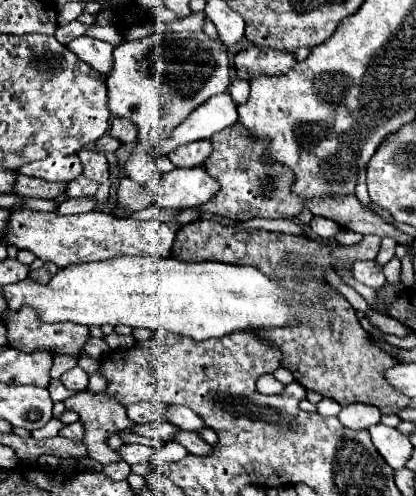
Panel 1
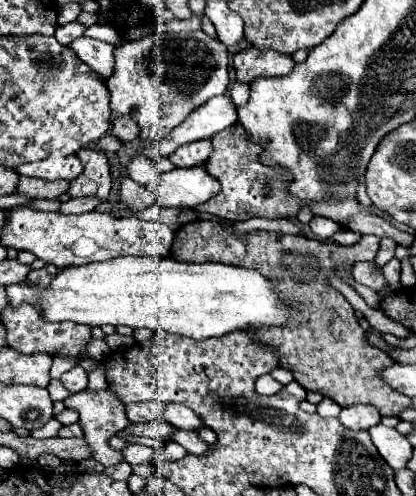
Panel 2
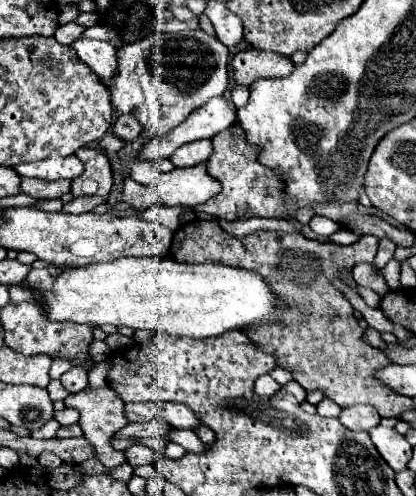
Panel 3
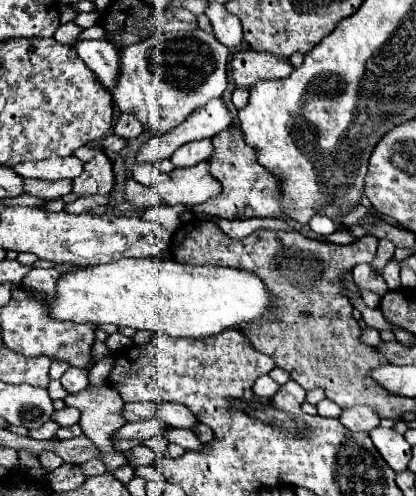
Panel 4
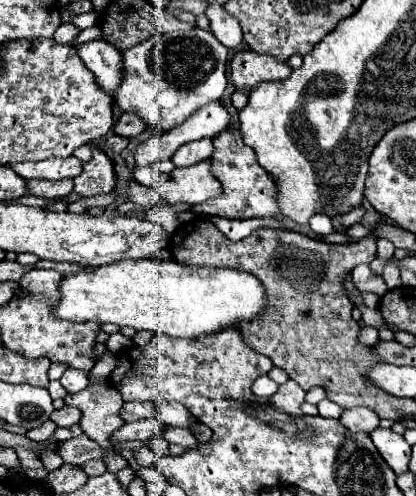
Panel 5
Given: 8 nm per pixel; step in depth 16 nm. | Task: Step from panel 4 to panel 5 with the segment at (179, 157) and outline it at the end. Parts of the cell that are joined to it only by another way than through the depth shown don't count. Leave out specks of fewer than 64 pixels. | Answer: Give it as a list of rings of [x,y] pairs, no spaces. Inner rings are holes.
[[[196,140],[196,142],[188,142],[184,146],[180,146],[174,156],[172,162],[174,166],[194,166],[198,162],[204,162],[212,156],[214,146],[212,140]]]

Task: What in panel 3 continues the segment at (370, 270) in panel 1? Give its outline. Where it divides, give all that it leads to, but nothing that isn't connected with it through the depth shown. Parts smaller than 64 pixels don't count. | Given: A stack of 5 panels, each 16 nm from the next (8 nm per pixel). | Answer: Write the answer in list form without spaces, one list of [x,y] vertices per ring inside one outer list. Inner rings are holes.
[[[360,262],[360,264],[356,264],[356,266],[352,268],[352,278],[354,278],[358,284],[362,284],[362,286],[366,286],[366,288],[372,288],[372,290],[378,292],[378,294],[384,294],[386,288],[388,288],[382,272],[380,272],[378,268],[374,268],[374,264],[370,264],[370,262]]]

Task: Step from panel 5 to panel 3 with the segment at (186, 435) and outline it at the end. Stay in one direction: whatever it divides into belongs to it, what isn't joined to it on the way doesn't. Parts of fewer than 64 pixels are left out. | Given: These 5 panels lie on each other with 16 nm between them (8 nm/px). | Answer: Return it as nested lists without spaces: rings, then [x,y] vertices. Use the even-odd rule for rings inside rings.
[[[176,430],[176,432],[170,432],[168,440],[170,440],[170,442],[176,442],[176,444],[180,444],[180,446],[184,446],[186,452],[202,454],[202,452],[208,450],[208,444],[204,444],[204,442],[196,436],[196,432],[192,432],[192,430]]]

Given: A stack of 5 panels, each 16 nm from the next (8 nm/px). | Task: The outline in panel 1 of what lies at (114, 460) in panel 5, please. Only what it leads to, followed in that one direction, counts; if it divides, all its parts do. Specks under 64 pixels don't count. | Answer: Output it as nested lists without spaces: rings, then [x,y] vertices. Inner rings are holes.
[[[88,390],[66,398],[64,406],[78,412],[82,424],[86,424],[88,430],[84,436],[84,444],[88,444],[90,458],[98,460],[100,464],[121,460],[118,452],[108,447],[106,438],[118,430],[136,426],[126,418],[126,408],[122,408],[116,400],[108,400],[104,392],[94,396]]]

